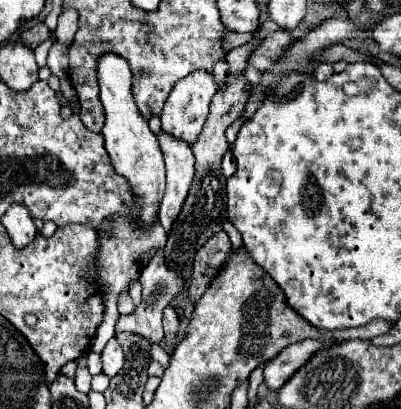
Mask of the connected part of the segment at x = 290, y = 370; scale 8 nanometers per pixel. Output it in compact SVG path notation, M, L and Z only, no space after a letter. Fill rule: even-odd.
M301 341L301 343L295 343L295 345L289 345L285 347L277 357L273 357L267 367L265 367L265 377L263 377L263 383L271 389L271 391L277 391L315 351L319 351L321 347L325 345L331 345L333 341Z

